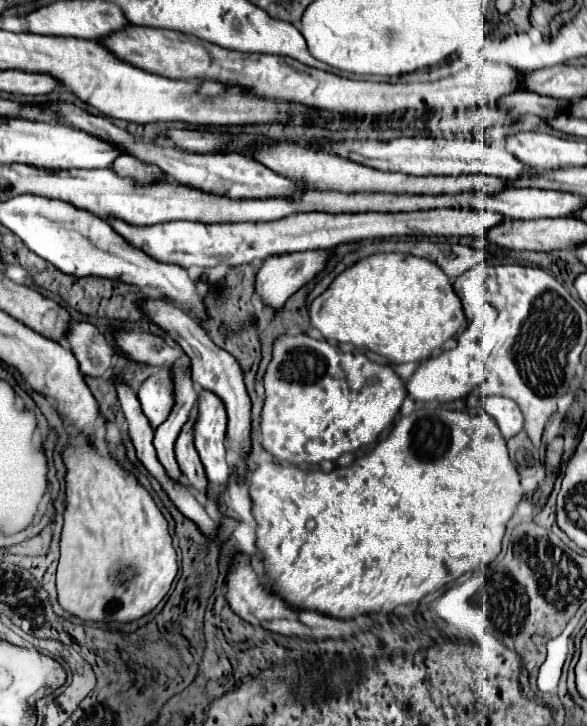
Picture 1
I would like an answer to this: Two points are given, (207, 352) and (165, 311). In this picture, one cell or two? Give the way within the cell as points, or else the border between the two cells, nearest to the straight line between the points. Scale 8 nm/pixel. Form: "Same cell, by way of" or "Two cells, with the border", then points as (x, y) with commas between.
Same cell, by way of (201, 348)

